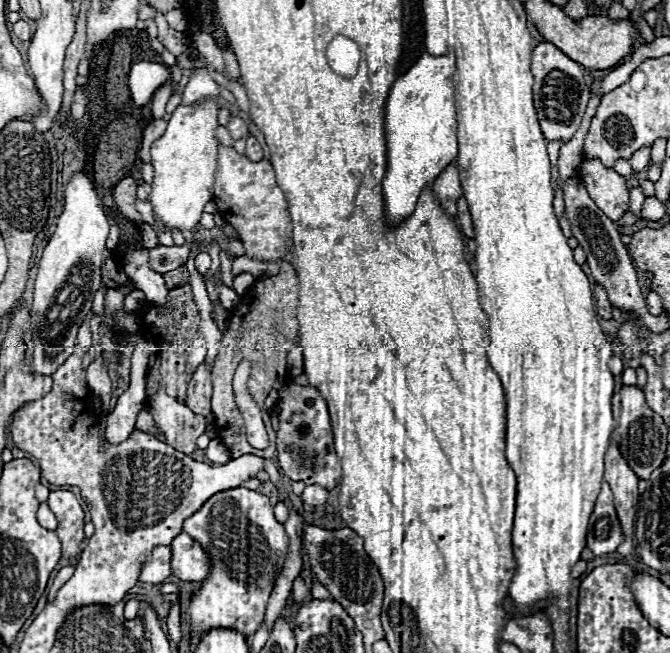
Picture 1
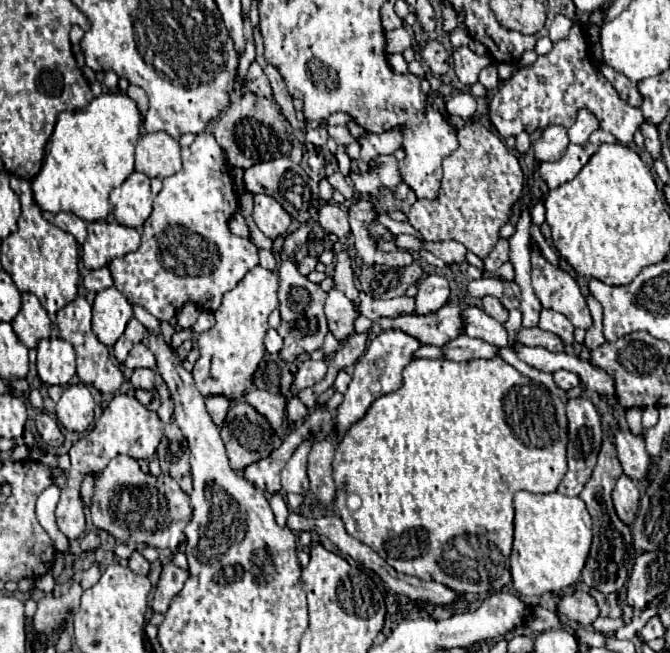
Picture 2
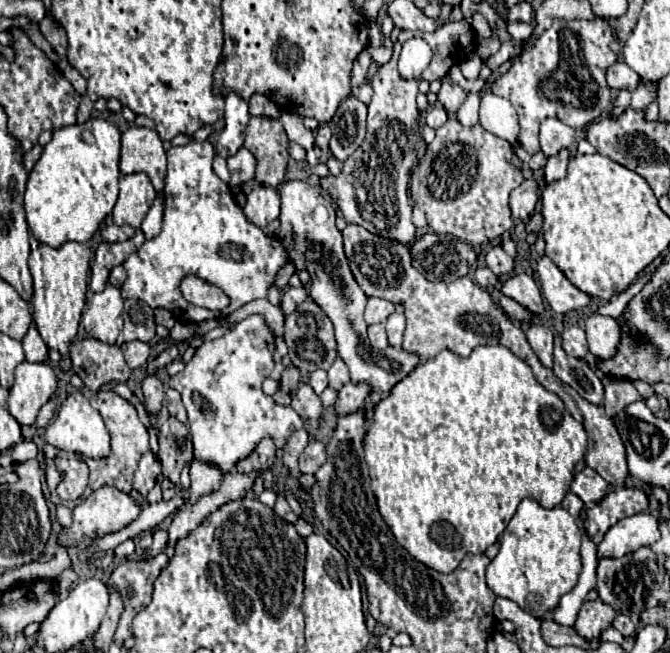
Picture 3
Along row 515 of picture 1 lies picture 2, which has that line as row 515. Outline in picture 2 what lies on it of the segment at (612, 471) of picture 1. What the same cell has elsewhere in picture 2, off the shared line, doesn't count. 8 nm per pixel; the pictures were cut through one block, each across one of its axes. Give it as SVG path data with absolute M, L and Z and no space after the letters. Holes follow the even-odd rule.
M622 476L618 478L614 490L612 490L612 500L614 500L614 508L616 508L616 514L618 518L630 526L636 518L636 510L638 510L638 488L636 484L628 478L628 476Z

